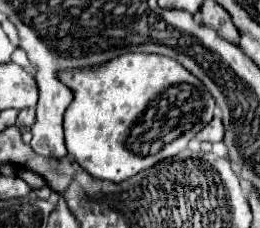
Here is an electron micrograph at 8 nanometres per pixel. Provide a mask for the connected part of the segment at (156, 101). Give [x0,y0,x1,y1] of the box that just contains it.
[61,54,215,182]

